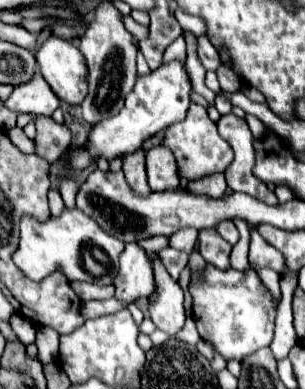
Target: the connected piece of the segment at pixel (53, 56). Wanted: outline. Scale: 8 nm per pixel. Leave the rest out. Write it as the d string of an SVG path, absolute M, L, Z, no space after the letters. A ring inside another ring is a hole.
M50 36L38 48L36 60L40 74L60 100L78 106L86 98L86 58L78 46Z

